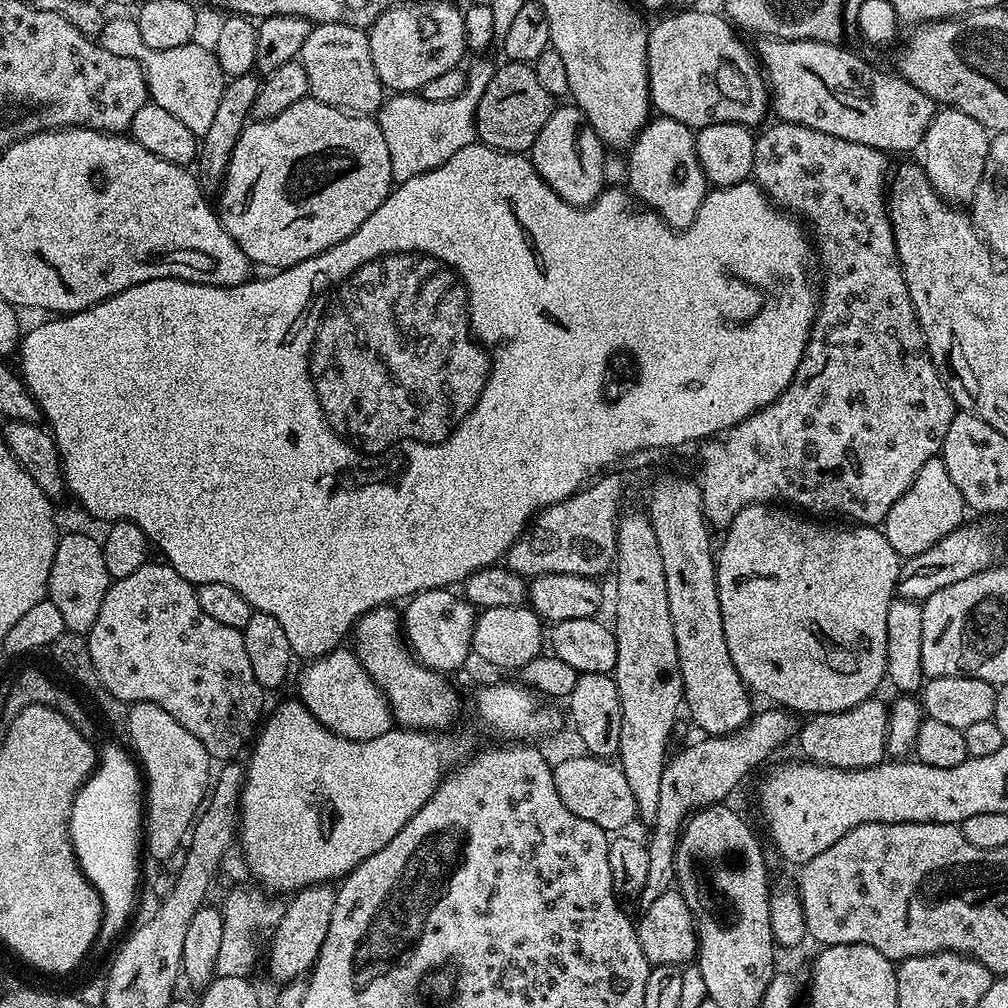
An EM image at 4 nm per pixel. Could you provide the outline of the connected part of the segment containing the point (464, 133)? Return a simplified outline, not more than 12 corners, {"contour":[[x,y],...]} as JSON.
{"contour":[[497,61],[467,65],[458,98],[396,94],[378,119],[393,181],[477,143]]}

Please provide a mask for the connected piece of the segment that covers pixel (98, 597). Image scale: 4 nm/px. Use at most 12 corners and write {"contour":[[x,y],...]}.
{"contour":[[59,537],[47,599],[69,632],[86,634],[113,578],[104,546]]}

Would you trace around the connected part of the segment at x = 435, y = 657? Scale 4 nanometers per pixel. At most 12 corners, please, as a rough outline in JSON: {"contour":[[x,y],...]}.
{"contour":[[448,588],[402,608],[412,655],[452,674],[473,655],[478,615]]}

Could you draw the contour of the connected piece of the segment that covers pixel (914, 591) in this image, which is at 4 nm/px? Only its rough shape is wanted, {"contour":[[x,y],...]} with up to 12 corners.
{"contour":[[976,518],[900,565],[896,596],[923,602],[997,563],[1000,528]]}

